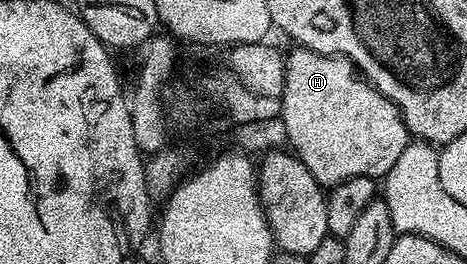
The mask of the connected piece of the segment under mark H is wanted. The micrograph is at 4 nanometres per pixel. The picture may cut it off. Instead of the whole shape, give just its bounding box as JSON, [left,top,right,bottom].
[280,48,411,187]

